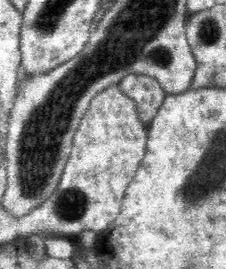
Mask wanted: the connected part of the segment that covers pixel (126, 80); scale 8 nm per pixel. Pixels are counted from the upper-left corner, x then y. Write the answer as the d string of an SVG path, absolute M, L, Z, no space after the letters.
M137 73L123 77L118 87L135 100L137 112L148 129L167 93L154 77Z

